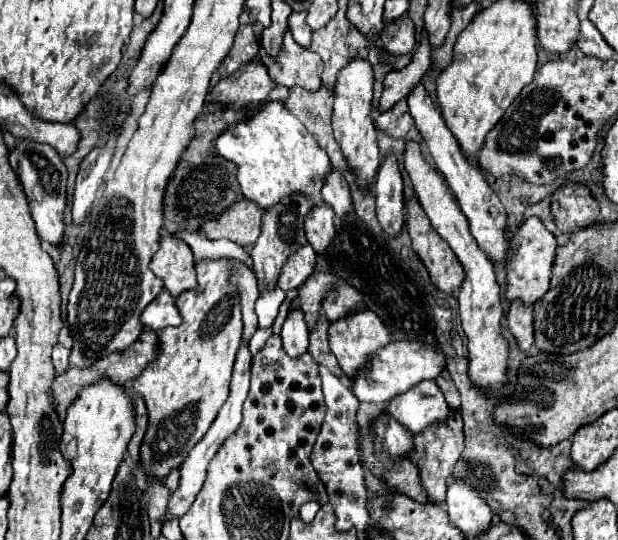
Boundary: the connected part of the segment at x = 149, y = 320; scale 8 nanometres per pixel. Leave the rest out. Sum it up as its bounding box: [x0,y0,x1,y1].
[141,290,181,330]

